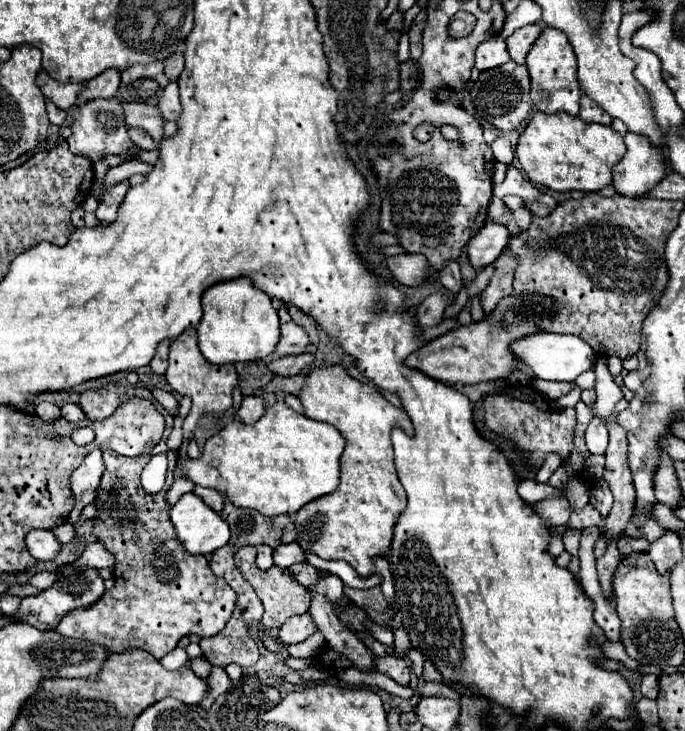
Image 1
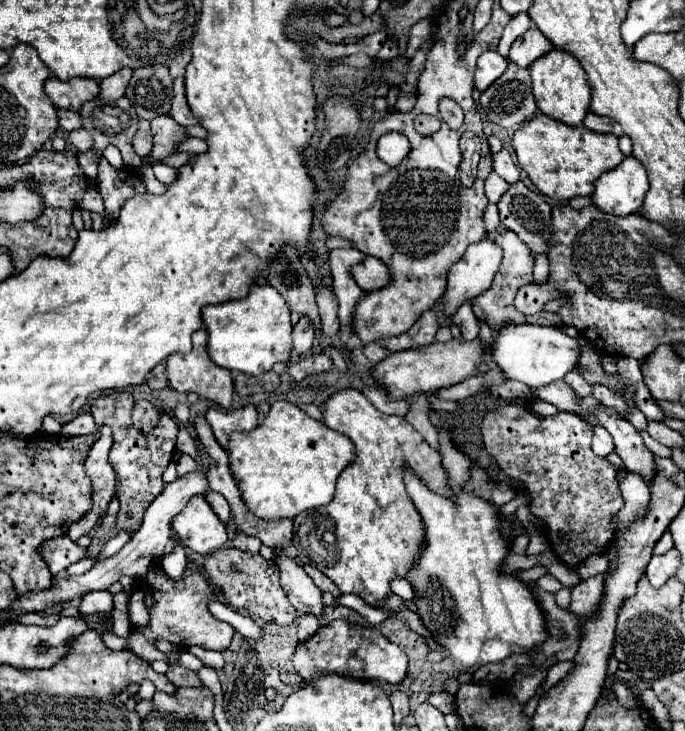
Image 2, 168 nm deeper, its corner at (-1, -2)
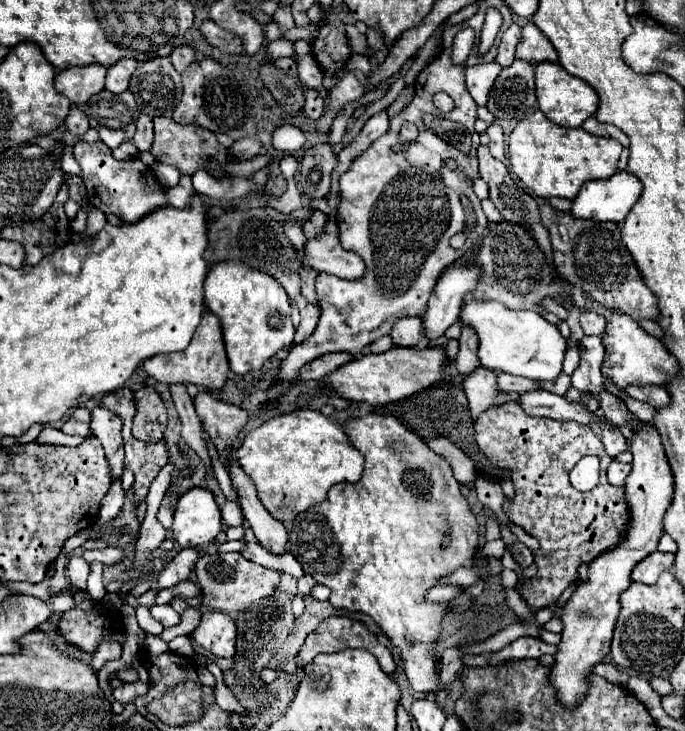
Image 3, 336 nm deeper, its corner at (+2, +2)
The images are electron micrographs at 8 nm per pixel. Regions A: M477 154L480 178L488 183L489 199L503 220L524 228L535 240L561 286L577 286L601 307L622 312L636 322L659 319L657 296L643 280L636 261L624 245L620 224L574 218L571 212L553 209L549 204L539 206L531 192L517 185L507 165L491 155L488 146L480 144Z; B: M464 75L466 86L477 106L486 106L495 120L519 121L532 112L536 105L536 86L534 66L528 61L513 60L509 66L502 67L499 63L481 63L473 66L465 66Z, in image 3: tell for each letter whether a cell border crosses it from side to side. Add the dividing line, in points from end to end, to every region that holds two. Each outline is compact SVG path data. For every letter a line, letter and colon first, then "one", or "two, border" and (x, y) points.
A: two, border (540, 206), (539, 214), (543, 225), (549, 233), (554, 267), (568, 283)
B: two, border (502, 68), (492, 82), (487, 95), (486, 105)

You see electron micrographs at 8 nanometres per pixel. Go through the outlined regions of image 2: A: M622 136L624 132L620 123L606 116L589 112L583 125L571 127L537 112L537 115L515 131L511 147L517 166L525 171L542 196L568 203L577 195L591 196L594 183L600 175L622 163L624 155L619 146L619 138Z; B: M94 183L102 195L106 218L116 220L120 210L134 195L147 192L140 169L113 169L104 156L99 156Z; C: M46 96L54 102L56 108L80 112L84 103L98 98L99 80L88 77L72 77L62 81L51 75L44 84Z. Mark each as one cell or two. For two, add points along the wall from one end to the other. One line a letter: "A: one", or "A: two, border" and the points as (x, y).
A: two, border (583, 123), (589, 130), (598, 133), (611, 133), (618, 138)
B: one
C: one

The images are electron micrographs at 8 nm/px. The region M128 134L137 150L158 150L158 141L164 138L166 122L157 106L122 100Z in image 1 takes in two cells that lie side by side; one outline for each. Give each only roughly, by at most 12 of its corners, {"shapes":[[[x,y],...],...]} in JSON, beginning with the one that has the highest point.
{"shapes":[[[122,100],[125,124],[164,138],[157,106]],[[128,127],[137,150],[158,150],[158,142],[145,129]]]}

